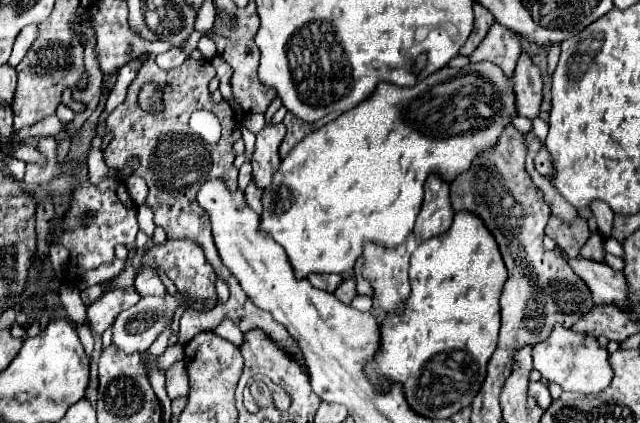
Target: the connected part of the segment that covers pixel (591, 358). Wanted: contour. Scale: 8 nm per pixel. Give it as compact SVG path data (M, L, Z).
M556 325L550 337L546 341L540 341L532 349L532 357L534 357L534 369L538 369L546 381L558 383L564 391L590 395L602 391L612 381L608 351L602 349L594 337L574 333L570 329L564 329L562 325Z

